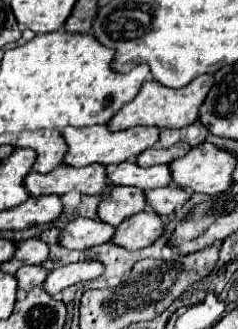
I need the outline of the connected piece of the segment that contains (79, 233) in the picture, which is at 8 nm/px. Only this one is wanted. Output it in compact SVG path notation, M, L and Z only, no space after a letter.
M78 217L62 229L58 241L66 249L84 251L100 243L108 243L112 239L112 233L114 233L112 225L104 225L102 221L96 221L96 219Z

